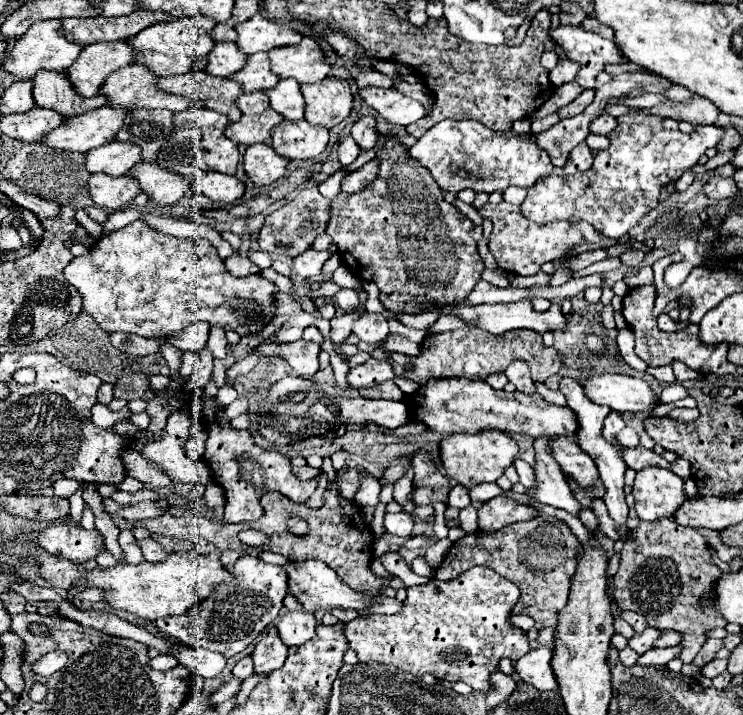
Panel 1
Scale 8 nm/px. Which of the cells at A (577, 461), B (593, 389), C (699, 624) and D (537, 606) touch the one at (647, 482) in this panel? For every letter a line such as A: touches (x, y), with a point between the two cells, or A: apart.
A: apart
B: apart
C: touches (657, 520)
D: apart

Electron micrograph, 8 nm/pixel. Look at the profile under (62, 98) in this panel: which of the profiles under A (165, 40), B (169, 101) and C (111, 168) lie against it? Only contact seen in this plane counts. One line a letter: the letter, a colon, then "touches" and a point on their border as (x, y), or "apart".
A: apart
B: touches (105, 96)
C: apart

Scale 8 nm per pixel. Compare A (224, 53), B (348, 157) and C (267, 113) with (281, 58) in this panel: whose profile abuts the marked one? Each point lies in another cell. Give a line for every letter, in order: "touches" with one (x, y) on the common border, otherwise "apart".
A: apart
B: apart
C: apart

